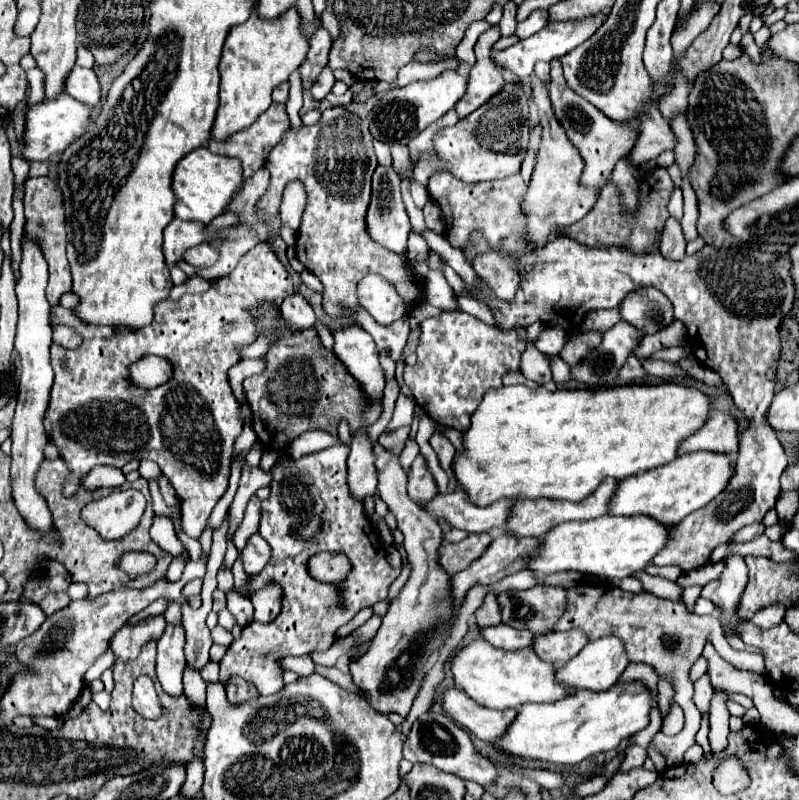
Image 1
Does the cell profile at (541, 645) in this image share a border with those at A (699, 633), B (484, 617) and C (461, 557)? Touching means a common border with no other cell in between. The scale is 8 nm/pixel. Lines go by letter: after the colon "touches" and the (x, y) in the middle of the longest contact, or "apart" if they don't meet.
A: touches (579, 630)
B: apart
C: apart

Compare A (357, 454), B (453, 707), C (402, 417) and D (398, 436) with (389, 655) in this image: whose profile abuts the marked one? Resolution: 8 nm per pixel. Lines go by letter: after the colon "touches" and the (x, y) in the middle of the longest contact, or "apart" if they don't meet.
A: touches (374, 458)
B: apart
C: touches (392, 412)
D: touches (385, 447)

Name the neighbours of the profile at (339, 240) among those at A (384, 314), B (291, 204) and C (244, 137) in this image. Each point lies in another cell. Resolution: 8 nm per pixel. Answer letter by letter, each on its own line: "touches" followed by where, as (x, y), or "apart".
A: touches (387, 282)
B: touches (306, 199)
C: touches (276, 144)

